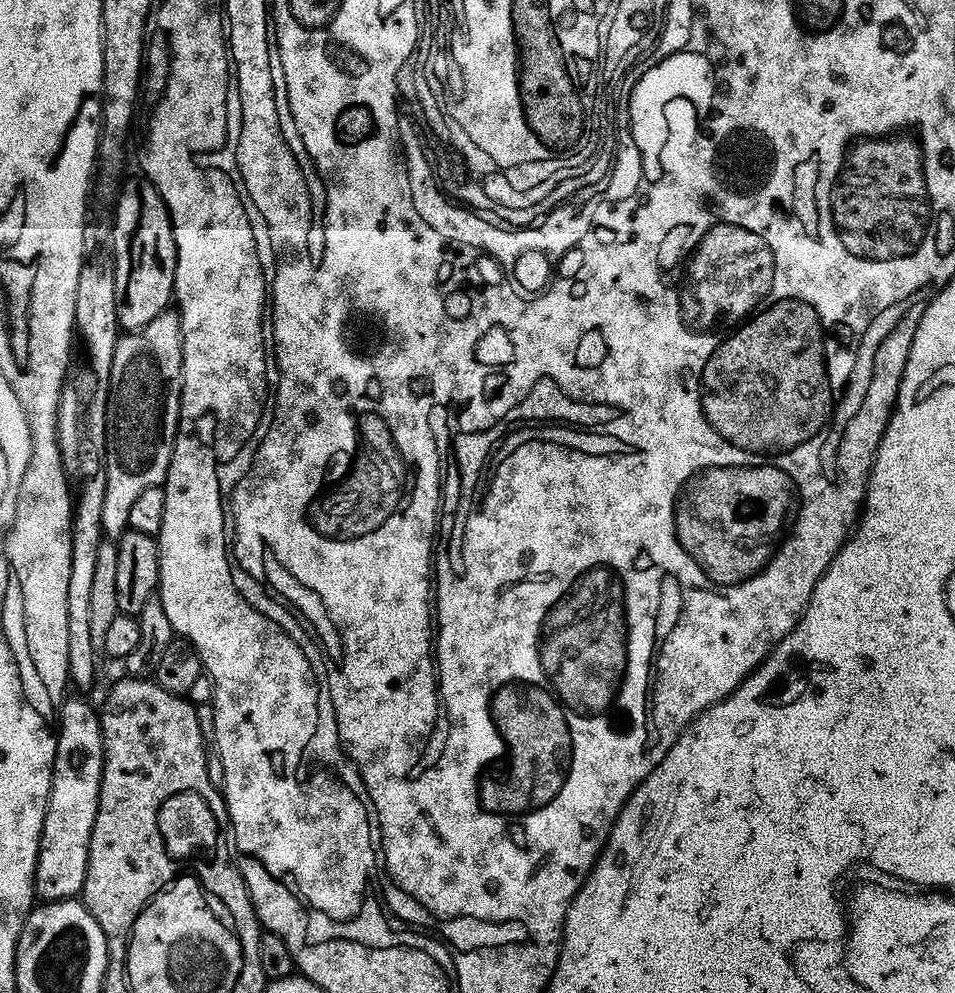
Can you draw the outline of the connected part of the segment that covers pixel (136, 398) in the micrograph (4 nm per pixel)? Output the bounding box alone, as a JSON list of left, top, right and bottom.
[102,310,184,538]

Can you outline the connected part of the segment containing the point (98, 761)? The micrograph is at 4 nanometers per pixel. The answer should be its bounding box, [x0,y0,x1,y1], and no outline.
[36,699,103,901]

